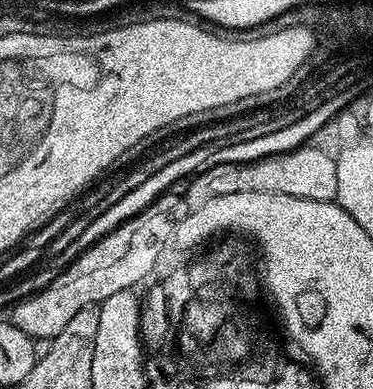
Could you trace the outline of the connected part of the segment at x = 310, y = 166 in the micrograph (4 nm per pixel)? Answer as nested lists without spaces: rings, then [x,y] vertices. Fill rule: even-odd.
[[[303,144],[283,154],[257,158],[255,162],[207,165],[201,171],[201,174],[203,173],[201,197],[215,198],[232,192],[280,192],[284,196],[296,196],[300,200],[335,201],[337,157],[314,145]]]

